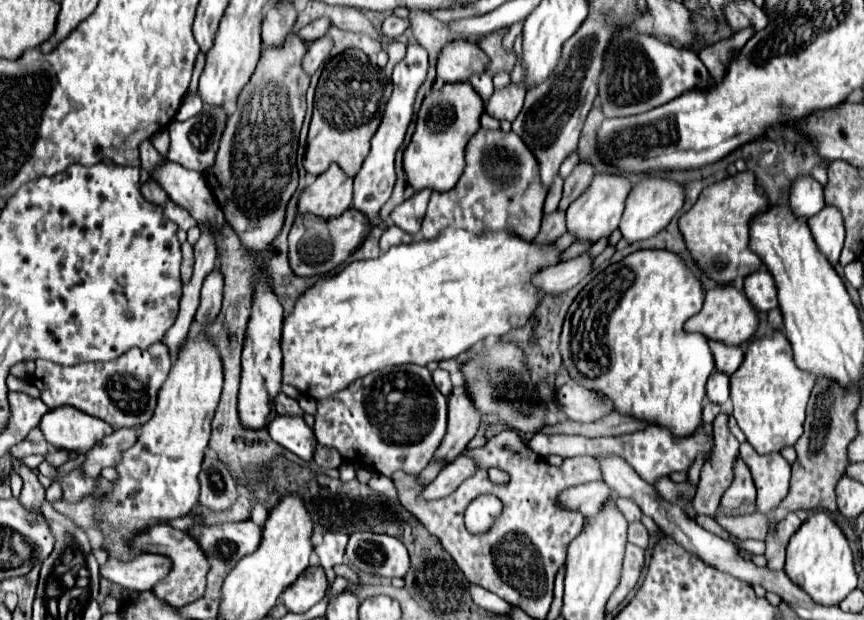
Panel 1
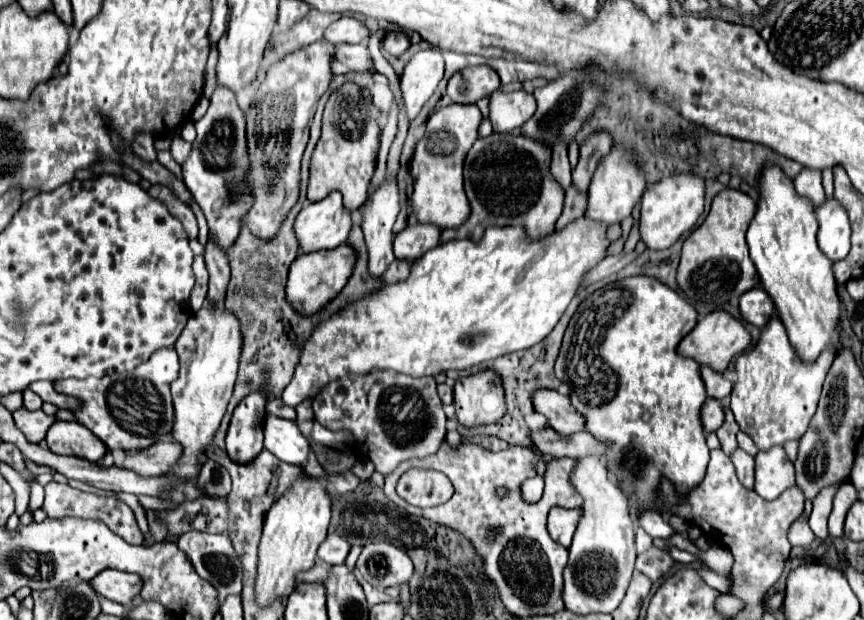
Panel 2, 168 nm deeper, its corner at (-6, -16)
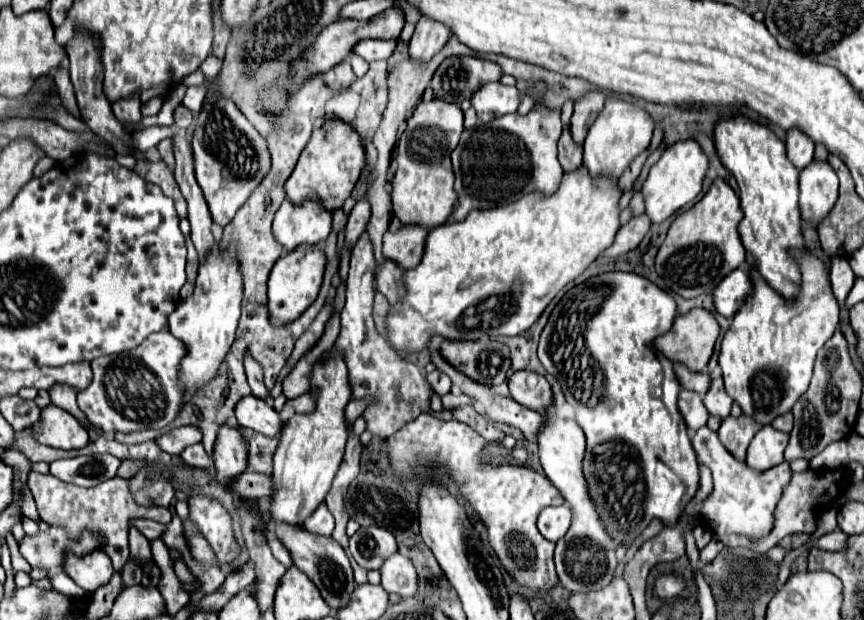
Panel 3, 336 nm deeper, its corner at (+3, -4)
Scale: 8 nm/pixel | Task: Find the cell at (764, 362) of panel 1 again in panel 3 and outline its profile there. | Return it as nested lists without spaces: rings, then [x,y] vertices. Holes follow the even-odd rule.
[[[808,248],[804,250],[790,250],[790,254],[800,264],[800,292],[804,296],[798,296],[794,300],[786,300],[780,296],[774,288],[768,286],[768,282],[760,276],[754,266],[750,266],[750,280],[752,280],[752,294],[744,300],[740,310],[734,314],[732,324],[728,332],[722,338],[722,352],[720,352],[720,368],[724,374],[726,392],[734,398],[734,402],[740,404],[742,412],[752,416],[754,420],[762,424],[770,424],[776,416],[790,412],[794,402],[806,392],[810,378],[812,378],[812,366],[816,360],[816,352],[824,346],[824,342],[834,334],[838,328],[838,314],[840,306],[836,296],[830,288],[830,278],[824,260],[814,256]]]

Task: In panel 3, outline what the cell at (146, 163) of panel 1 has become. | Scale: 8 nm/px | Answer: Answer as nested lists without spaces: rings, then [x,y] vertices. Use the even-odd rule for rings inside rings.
[[[130,96],[130,100],[118,100],[112,104],[114,116],[124,122],[124,124],[132,124],[136,126],[138,120],[142,118],[140,114],[140,96]]]

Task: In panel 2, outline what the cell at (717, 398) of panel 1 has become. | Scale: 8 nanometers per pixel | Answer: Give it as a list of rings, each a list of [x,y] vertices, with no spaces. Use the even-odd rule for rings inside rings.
[[[707,398],[701,408],[701,420],[703,420],[705,432],[715,432],[717,428],[721,428],[723,420],[725,420],[723,402],[715,400],[715,398]]]

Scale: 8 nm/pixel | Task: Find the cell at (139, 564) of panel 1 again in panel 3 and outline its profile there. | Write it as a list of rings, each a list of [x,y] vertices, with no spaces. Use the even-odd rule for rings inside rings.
[[[98,550],[90,552],[90,556],[82,556],[82,560],[66,560],[64,572],[86,592],[94,592],[102,584],[108,584],[114,574],[110,558]]]

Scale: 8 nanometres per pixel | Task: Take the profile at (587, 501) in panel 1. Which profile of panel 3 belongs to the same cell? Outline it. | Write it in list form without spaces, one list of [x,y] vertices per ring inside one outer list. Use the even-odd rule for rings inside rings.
[[[566,504],[562,506],[548,506],[540,512],[538,518],[538,530],[544,538],[550,542],[558,542],[570,528],[570,508]]]

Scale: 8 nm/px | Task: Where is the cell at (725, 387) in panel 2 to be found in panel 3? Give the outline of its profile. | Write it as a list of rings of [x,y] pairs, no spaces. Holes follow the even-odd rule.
[[[674,364],[674,374],[676,374],[676,378],[684,390],[692,390],[692,392],[698,392],[700,396],[704,396],[710,388],[710,376],[708,374],[690,372],[684,364]]]

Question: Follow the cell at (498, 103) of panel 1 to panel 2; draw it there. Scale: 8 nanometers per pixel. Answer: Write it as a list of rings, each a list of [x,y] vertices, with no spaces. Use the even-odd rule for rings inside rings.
[[[525,90],[517,92],[493,92],[491,94],[491,114],[489,120],[493,124],[495,132],[511,132],[515,128],[521,128],[535,112],[535,98],[533,94]]]

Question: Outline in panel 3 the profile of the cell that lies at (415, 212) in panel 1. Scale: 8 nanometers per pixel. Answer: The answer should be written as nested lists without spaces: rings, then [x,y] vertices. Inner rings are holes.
[[[402,226],[394,234],[386,232],[382,254],[390,256],[390,260],[398,260],[398,264],[402,264],[402,270],[416,268],[418,260],[422,260],[426,234],[428,230],[422,226]]]

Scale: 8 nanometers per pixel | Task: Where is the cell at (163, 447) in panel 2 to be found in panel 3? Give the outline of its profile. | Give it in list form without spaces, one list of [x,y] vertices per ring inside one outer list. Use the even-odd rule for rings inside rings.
[[[180,426],[180,428],[172,428],[170,432],[162,434],[156,442],[158,446],[168,452],[168,454],[180,454],[186,446],[196,444],[202,440],[202,432],[198,432],[198,428],[190,428],[190,426]]]

